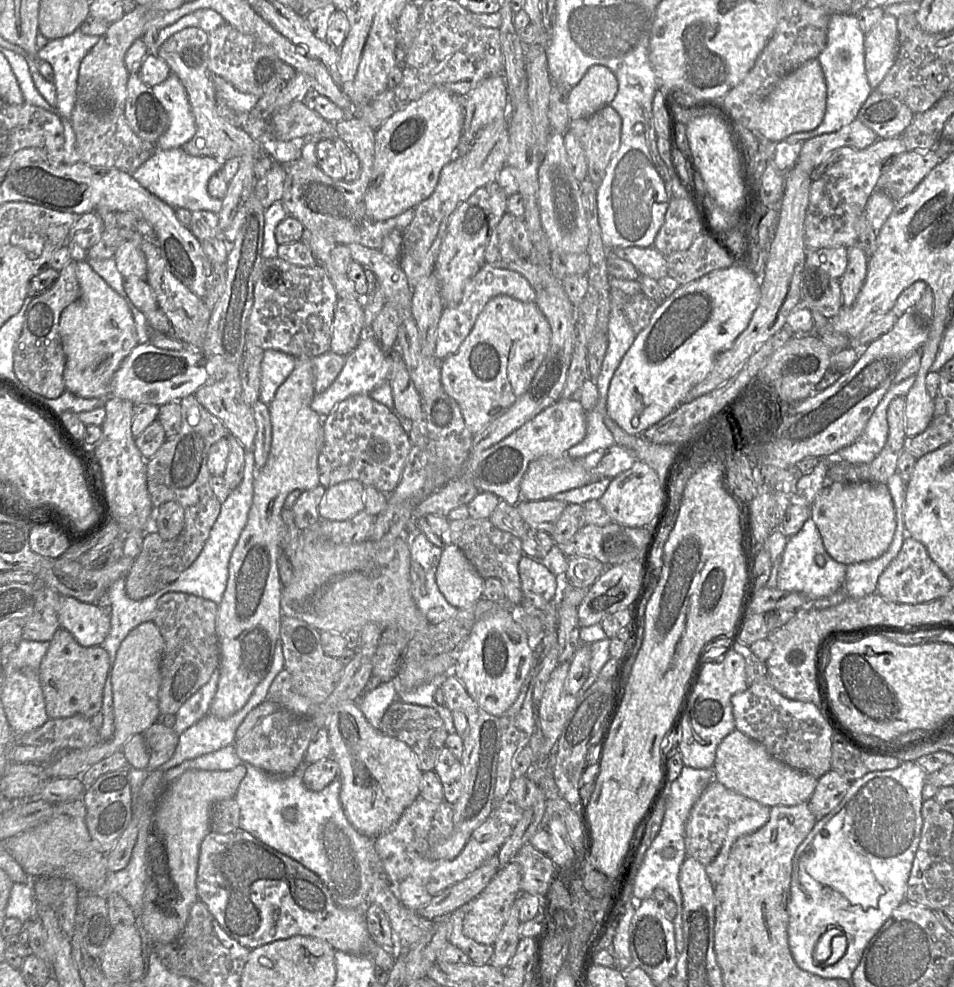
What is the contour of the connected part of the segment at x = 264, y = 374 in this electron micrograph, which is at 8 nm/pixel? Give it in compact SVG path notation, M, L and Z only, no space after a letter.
M267 349L263 353L259 400L269 405L278 388L295 367L295 357L281 351Z

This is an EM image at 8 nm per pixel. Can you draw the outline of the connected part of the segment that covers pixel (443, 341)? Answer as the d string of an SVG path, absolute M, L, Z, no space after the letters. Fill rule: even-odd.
M485 262L477 274L465 282L461 301L454 306L445 306L442 311L437 327L435 349L435 357L440 362L457 352L485 305L498 295L508 295L522 302L536 303L535 290L521 274L512 270L496 268Z

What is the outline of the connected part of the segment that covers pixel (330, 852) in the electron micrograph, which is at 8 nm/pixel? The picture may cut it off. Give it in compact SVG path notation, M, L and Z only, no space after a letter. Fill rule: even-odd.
M234 745L185 761L181 765L165 771L164 777L168 785L188 770L228 771L240 765L246 768L246 775L242 779L234 798L240 807L239 827L316 874L328 888L337 905L346 909L361 909L365 912L369 904L368 895L372 884L376 879L386 877L386 874L375 849L375 839L358 832L344 813L339 800L341 782L338 777L323 790L314 792L305 787L301 770L289 775L274 775L264 772L242 760L237 755Z

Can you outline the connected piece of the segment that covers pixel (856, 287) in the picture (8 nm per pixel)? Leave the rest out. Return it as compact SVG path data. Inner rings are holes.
M858 245L847 248L847 252L848 264L839 282L842 291L842 304L849 307L855 303L863 287L869 259Z

